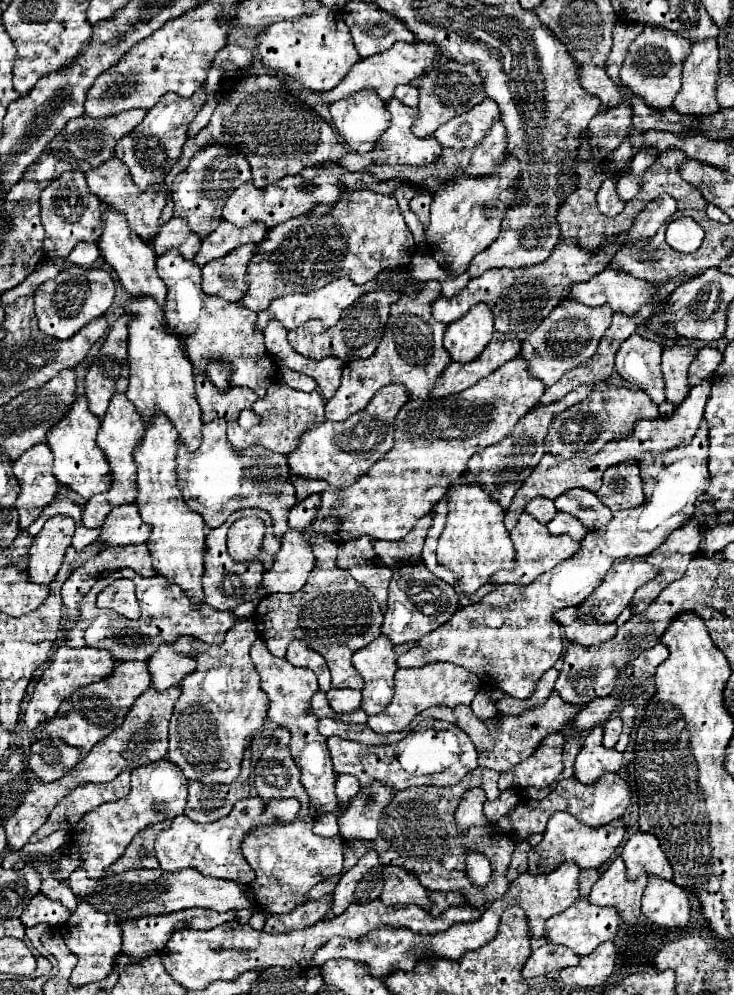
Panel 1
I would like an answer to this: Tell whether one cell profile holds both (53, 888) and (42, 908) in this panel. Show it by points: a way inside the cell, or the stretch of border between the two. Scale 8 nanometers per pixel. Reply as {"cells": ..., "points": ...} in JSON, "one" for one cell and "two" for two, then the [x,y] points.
{"cells":"two","points":[[40,892],[47,898],[59,901],[64,907],[66,907],[66,909],[71,914]]}

